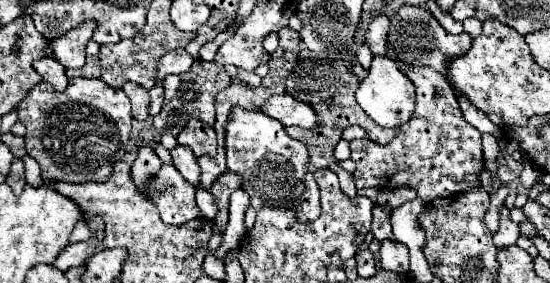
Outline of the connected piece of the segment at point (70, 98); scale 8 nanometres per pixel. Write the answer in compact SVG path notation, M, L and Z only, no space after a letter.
M73 79L67 89L57 93L45 81L37 83L31 93L17 105L19 121L27 127L25 133L25 149L27 153L41 165L41 173L45 183L53 181L105 181L109 179L113 165L127 153L127 141L131 131L131 103L121 89L107 87L101 79Z

